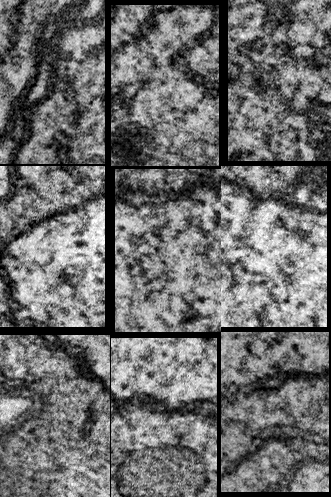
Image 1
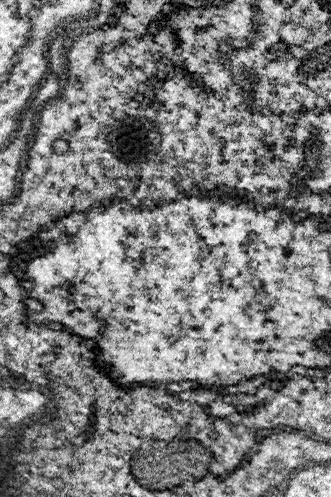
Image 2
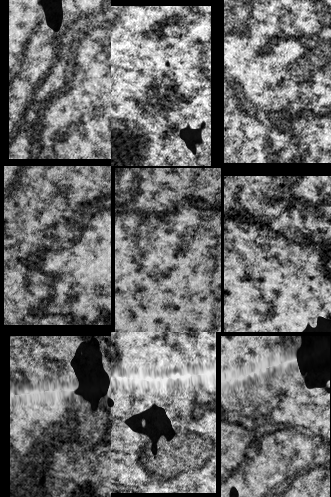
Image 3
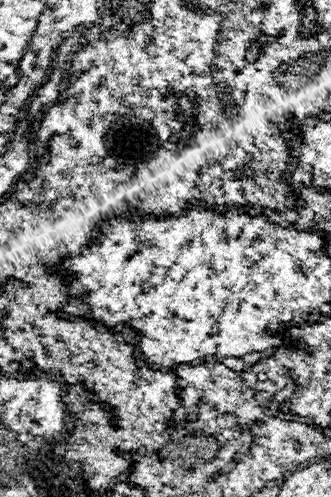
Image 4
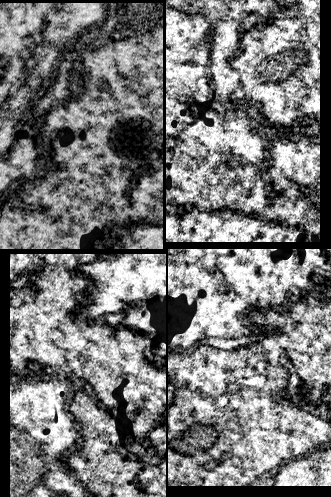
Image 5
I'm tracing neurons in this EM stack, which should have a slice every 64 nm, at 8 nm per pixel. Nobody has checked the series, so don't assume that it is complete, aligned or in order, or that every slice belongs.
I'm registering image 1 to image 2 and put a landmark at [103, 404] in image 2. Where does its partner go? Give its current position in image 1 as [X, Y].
[102, 407]

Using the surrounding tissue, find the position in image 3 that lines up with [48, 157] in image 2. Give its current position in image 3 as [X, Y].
[52, 150]

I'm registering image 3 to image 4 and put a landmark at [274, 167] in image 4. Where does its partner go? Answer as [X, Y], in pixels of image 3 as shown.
[267, 181]

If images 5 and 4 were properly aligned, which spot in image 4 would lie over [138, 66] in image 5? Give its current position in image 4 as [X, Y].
[136, 67]

